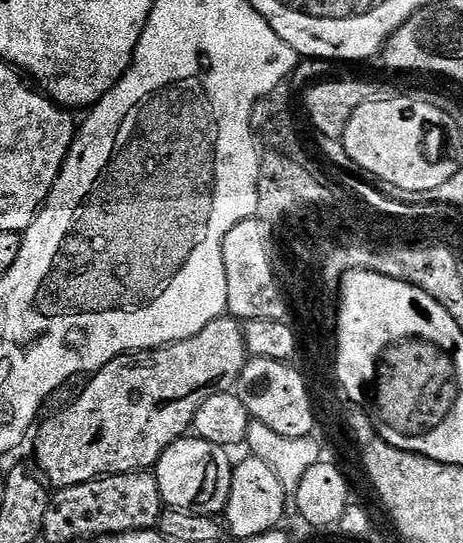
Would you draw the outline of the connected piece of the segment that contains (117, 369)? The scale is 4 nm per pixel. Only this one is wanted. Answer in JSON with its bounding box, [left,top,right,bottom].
[35,315,249,490]

